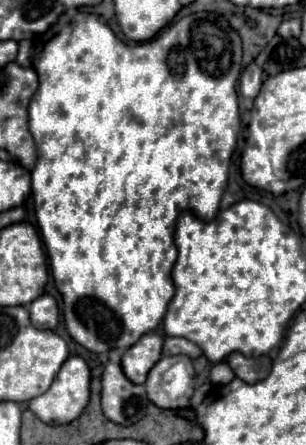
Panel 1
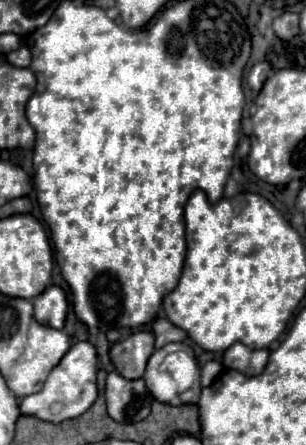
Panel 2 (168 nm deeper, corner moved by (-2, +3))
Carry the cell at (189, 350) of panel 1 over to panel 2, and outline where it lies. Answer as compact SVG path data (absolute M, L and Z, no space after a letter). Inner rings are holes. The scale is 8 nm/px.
M164 318L154 320L154 336L156 336L156 348L162 348L170 342L184 342L188 338L186 332L182 332L180 328L176 328Z

